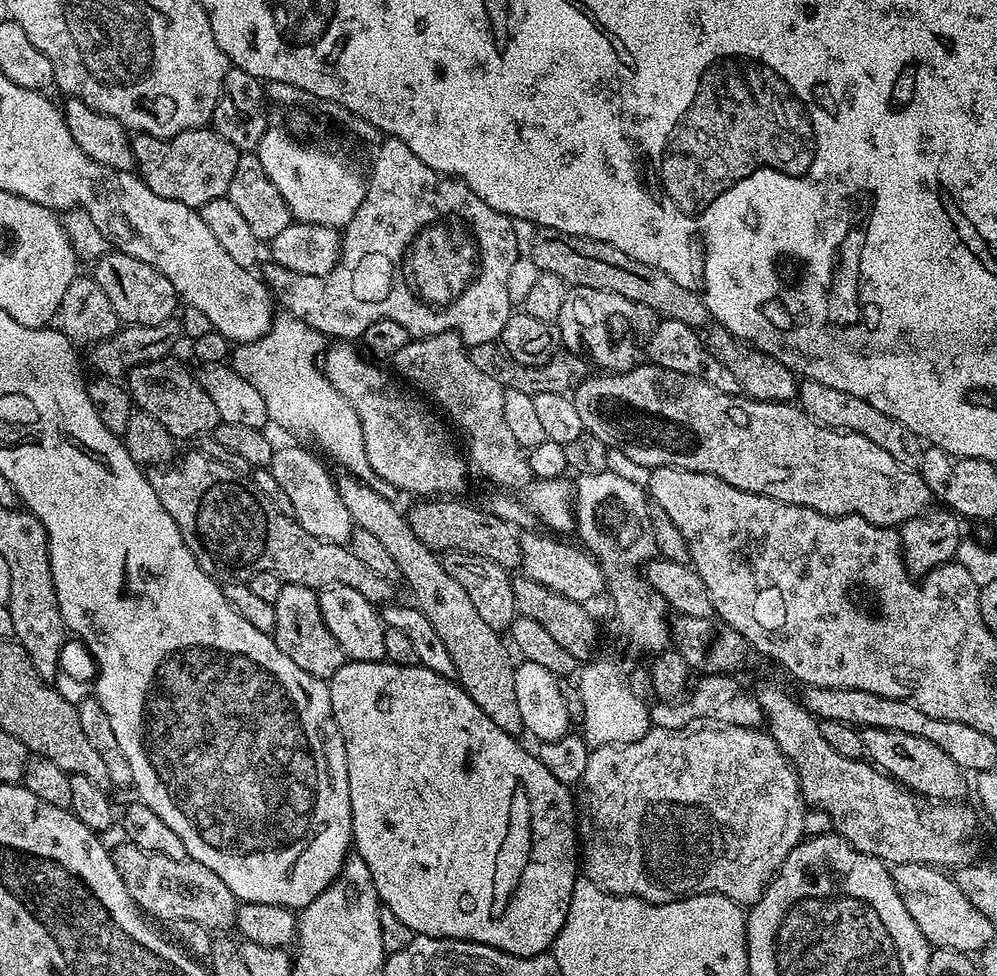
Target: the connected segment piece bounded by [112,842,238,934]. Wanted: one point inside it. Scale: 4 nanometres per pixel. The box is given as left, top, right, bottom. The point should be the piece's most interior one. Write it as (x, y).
(169, 889)

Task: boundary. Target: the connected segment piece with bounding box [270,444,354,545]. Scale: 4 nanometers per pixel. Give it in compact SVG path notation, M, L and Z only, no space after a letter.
M296 444L277 447L273 451L270 467L274 479L290 497L290 506L294 506L294 519L302 526L302 530L326 542L347 545L351 541L354 525L350 510L346 510L346 502L342 502L342 494L338 494L333 473L328 473L327 466L314 453Z

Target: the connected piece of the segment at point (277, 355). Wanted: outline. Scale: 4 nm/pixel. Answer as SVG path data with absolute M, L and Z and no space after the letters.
M280 314L272 321L272 329L262 338L249 344L239 345L231 353L230 367L242 374L262 399L266 401L269 421L273 425L281 424L284 428L293 428L304 436L313 436L338 463L343 471L356 480L360 480L370 490L382 494L382 498L395 501L398 490L386 482L370 466L366 458L366 442L362 438L362 422L334 390L334 386L324 375L322 360L326 351L325 337L315 332L306 322L287 314Z

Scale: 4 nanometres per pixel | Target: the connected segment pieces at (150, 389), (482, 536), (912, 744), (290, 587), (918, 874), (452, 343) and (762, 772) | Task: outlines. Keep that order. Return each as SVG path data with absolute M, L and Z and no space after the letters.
M177 358L146 362L142 366L134 366L128 371L126 387L132 396L132 403L137 409L162 422L166 430L174 438L180 436L188 440L191 436L203 438L211 434L220 423L218 409L206 390L202 390L199 379Z
M428 498L416 502L406 515L410 522L410 530L414 530L417 538L425 546L437 554L445 552L469 552L478 558L490 558L498 566L509 570L521 567L524 555L520 545L518 530L510 522L502 522L494 513L483 507L474 508L470 504L462 504L458 498Z
M861 728L858 735L860 735L860 748L864 751L861 752L863 759L879 768L885 776L891 776L897 784L907 788L917 797L929 796L927 799L932 802L960 802L965 799L963 780L965 777L962 775L961 768L942 750L938 750L938 746L934 746L932 742L926 742L926 738L914 738L914 734L902 734L898 730L881 728Z
M285 584L282 595L278 597L275 606L274 639L278 650L282 650L282 654L286 654L286 658L290 658L290 662L302 666L302 670L306 670L312 676L331 678L346 663L346 657L342 646L338 646L334 634L330 634L330 630L322 618L317 589L297 584Z
M898 864L891 869L892 881L918 930L936 950L947 950L952 954L964 954L968 949L968 936L976 932L968 916L977 915L976 908L966 894L958 890L955 879L947 871L931 864Z
M457 332L409 339L398 354L390 357L390 364L396 367L402 379L413 384L413 389L421 388L416 390L433 405L441 404L445 412L443 415L464 431L468 439L466 456L475 471L477 468L490 483L501 484L504 490L523 489L533 479L525 449L520 447L518 438L514 438L510 426L506 426L505 385L490 378L490 374L482 374L482 370L474 366L469 349Z
M696 726L683 732L671 732L653 727L641 740L629 744L601 744L593 747L591 754L590 762L586 764L582 789L584 788L584 804L588 807L592 833L589 834L588 841L585 844L583 841L582 844L582 872L596 883L597 889L610 892L613 896L636 896L639 900L649 900L651 904L669 904L671 900L683 900L685 896L715 894L730 898L735 904L751 906L772 883L773 876L790 850L801 843L806 802L800 794L800 777L767 730L742 726Z

